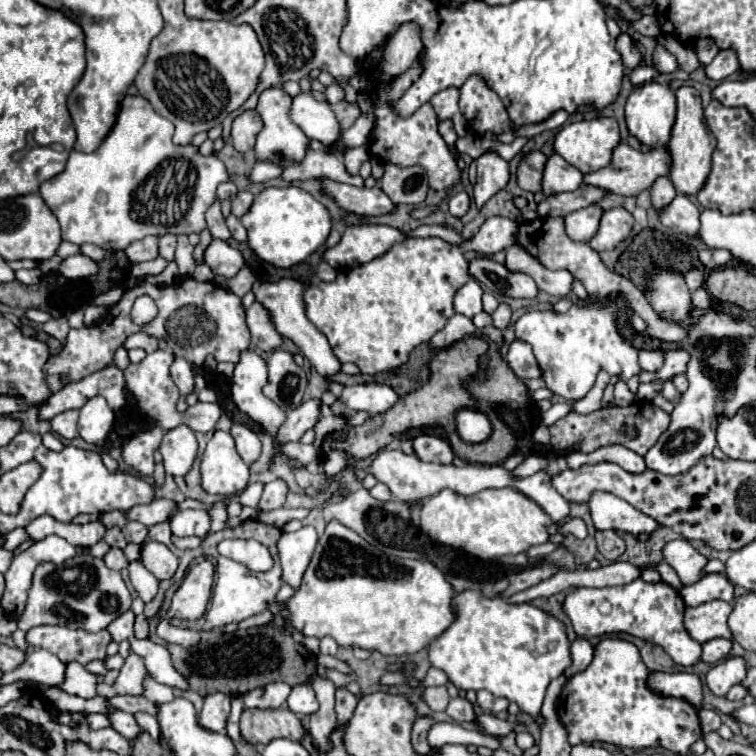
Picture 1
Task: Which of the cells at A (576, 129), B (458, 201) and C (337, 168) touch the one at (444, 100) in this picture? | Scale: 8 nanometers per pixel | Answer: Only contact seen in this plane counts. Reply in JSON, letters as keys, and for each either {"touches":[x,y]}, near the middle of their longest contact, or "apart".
{"A":"apart","B":"apart","C":"apart"}

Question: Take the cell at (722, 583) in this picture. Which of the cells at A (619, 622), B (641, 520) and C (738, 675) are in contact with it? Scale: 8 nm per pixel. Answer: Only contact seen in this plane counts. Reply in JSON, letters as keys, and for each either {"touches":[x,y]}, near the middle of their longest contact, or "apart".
{"A":{"touches":[682,598]},"B":"apart","C":"apart"}

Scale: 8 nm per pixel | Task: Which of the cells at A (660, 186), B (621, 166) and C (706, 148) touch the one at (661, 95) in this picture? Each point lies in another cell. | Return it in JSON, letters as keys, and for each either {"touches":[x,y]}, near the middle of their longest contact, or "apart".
{"A":"apart","B":{"touches":[659,146]},"C":{"touches":[675,117]}}

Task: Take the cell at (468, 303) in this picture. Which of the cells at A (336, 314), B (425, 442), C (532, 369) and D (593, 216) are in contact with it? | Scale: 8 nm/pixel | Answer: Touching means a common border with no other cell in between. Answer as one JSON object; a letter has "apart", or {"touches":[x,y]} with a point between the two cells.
{"A":{"touches":[456,293]},"B":"apart","C":"apart","D":"apart"}

